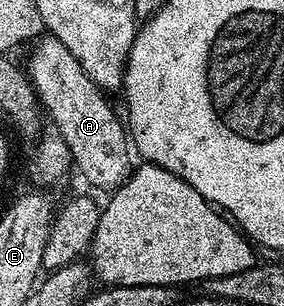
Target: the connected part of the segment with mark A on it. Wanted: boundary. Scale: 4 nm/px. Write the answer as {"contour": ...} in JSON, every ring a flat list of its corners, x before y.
{"contour":[[43,36,34,46,29,69,31,85,42,109,51,113,54,129,68,146,74,169,79,169,80,176,99,190,118,190,133,173,133,146,124,119,115,115,114,108,107,103,108,95,85,76,85,68,81,68,77,56,61,40]]}

